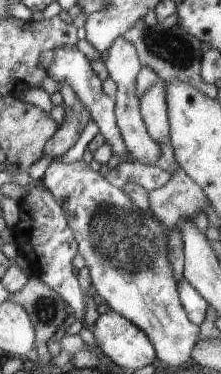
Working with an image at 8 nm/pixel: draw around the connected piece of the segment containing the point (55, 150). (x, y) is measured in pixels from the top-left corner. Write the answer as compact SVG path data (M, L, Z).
M59 84L61 85L59 92L62 94L65 114L52 138L46 142L45 156L51 160L60 159L63 154L66 154L76 144L81 134L80 117L83 104L76 96L75 90L70 88L70 85Z

